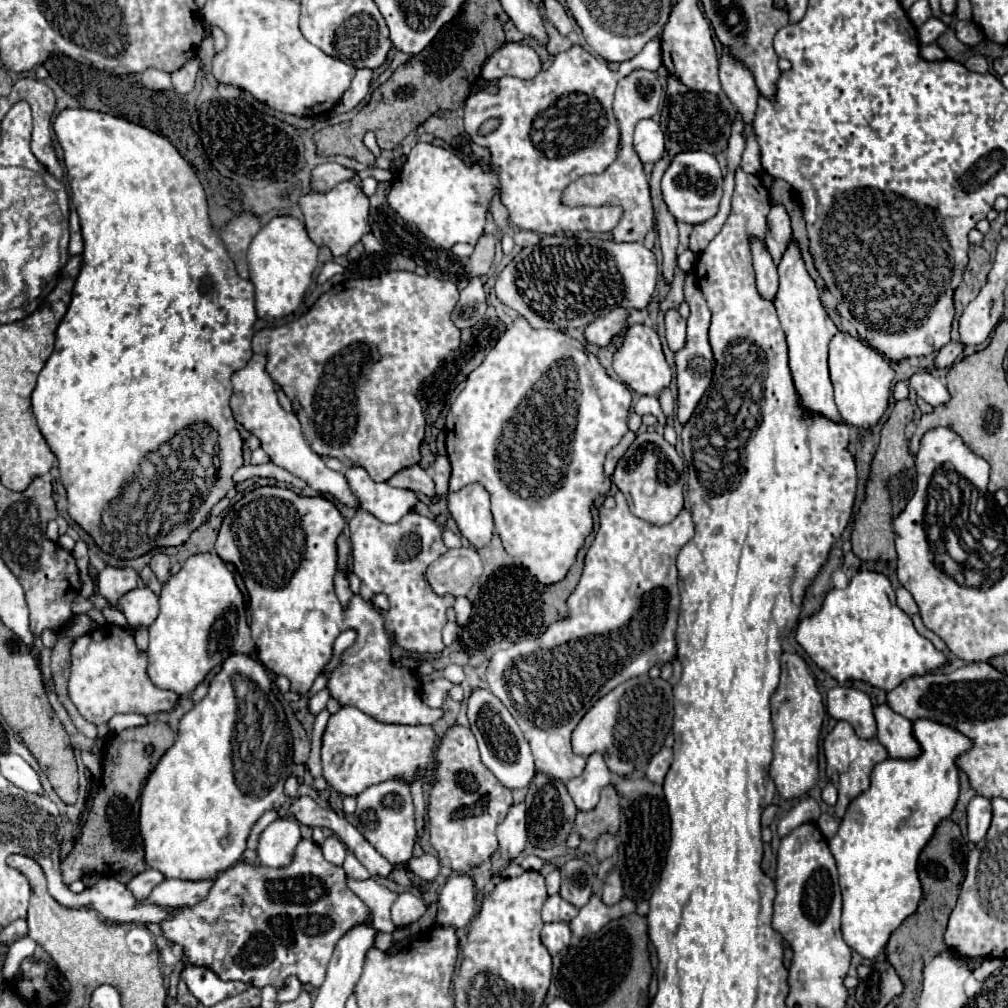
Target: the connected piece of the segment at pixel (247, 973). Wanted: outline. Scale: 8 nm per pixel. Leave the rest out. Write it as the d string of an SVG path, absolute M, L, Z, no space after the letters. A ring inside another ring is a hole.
M301 840L297 844L293 862L287 868L237 862L217 876L205 900L191 908L173 912L173 916L163 920L159 926L169 942L183 948L183 966L197 964L213 970L221 980L239 980L257 988L281 988L289 976L297 976L301 984L319 988L339 938L357 924L371 926L371 922L371 910L347 888L345 870L327 862L321 848L313 840Z

